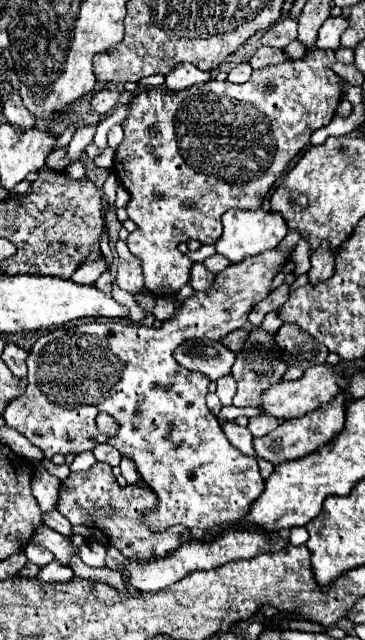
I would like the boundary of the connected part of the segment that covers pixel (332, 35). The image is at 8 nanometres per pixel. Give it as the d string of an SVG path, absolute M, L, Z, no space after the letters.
M329 17L319 29L317 47L319 49L337 49L341 45L339 37L347 27L349 27L349 21L345 17Z

